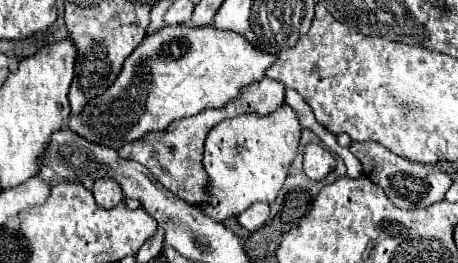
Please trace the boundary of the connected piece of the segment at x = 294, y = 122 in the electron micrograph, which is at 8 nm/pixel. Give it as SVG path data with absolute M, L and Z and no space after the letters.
M288 104L268 116L246 114L214 126L206 138L204 168L210 176L208 192L212 202L218 204L200 206L202 212L210 212L214 220L224 222L230 216L242 214L254 202L274 202L298 154L300 134L302 126Z

